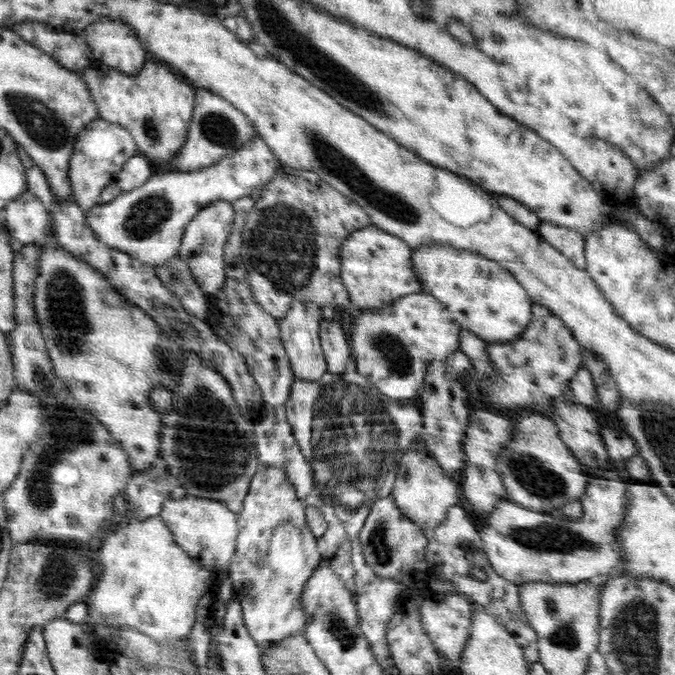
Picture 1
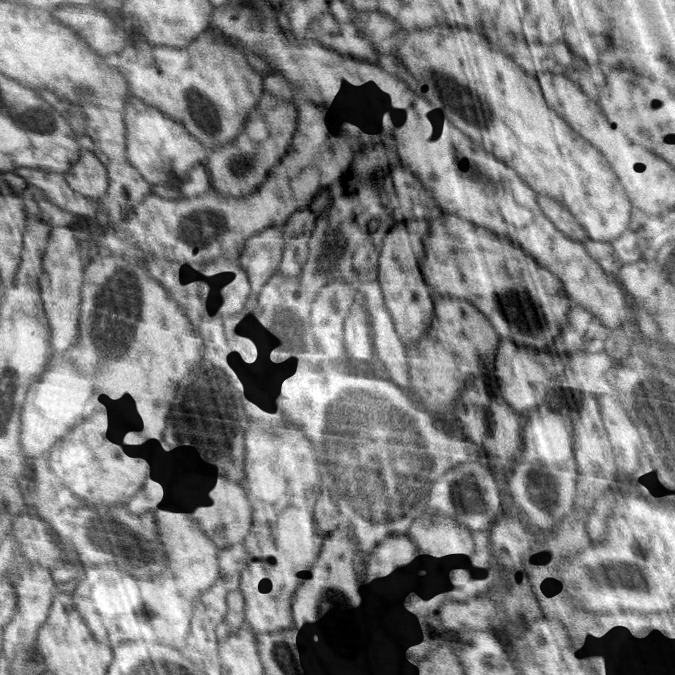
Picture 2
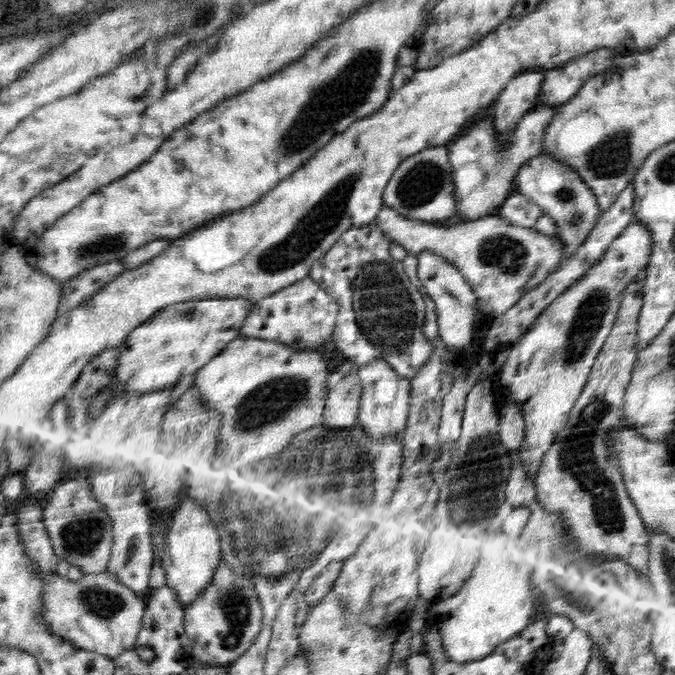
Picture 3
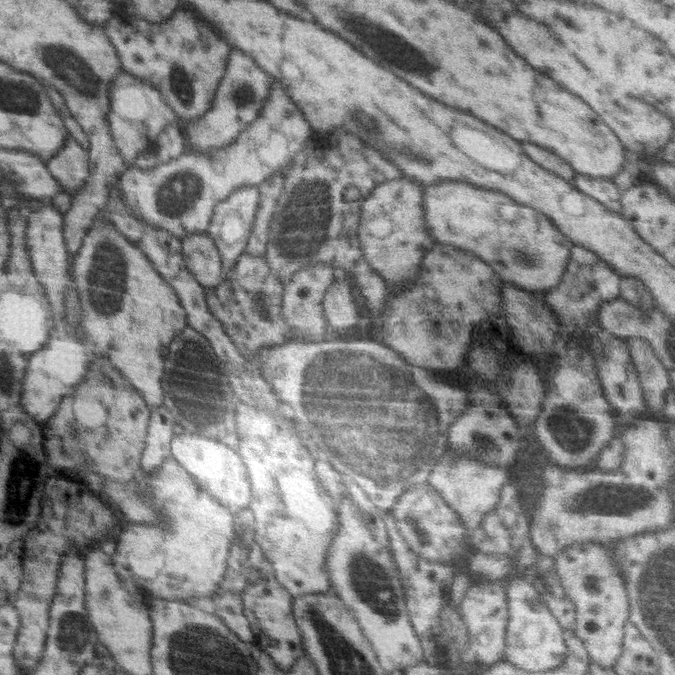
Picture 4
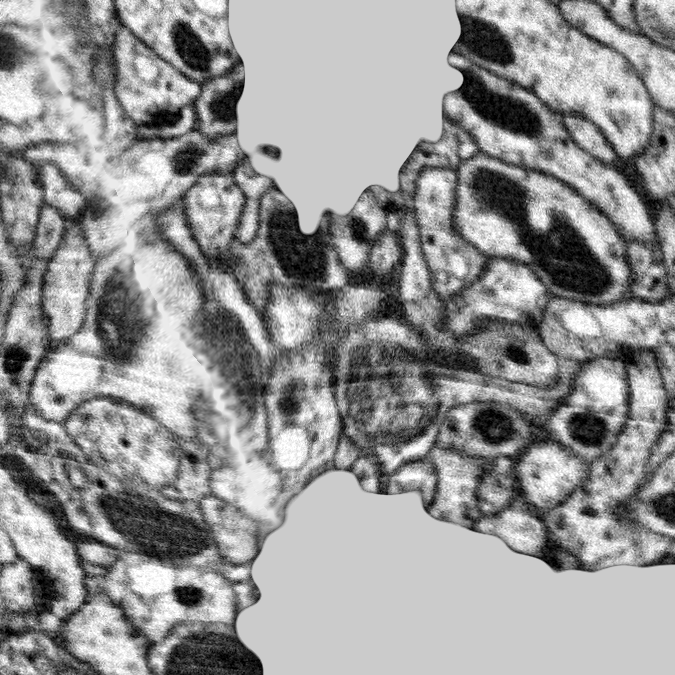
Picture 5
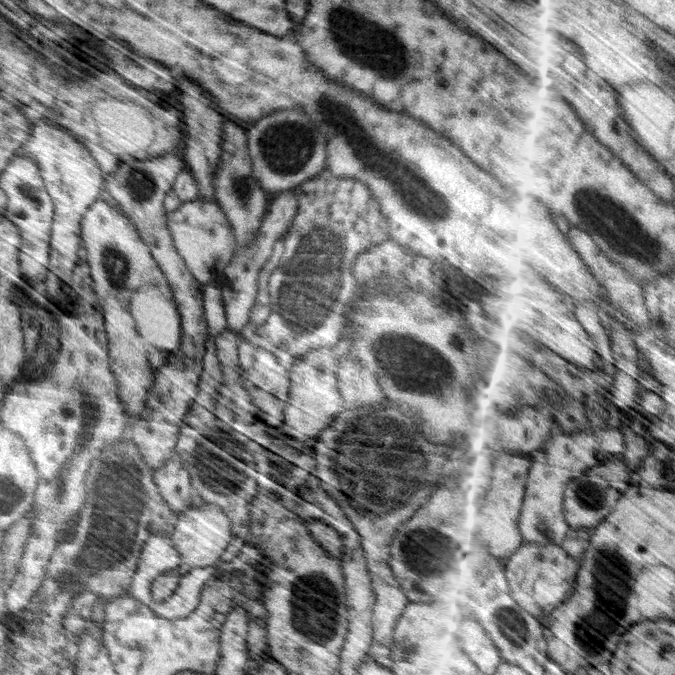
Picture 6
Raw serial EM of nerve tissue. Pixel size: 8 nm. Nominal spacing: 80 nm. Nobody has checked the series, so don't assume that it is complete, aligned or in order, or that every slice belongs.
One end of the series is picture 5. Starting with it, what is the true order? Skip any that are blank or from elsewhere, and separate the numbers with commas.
5, 2, 4, 1, 3, 6

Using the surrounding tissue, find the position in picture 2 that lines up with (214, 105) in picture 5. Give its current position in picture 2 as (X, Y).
(223, 170)

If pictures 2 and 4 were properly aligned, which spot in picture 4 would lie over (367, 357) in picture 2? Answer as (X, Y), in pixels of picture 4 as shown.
(348, 322)

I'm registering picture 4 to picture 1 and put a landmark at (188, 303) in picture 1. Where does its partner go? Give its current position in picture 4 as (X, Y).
(205, 279)

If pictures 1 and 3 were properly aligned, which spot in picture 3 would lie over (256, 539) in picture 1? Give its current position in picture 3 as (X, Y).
(394, 579)

